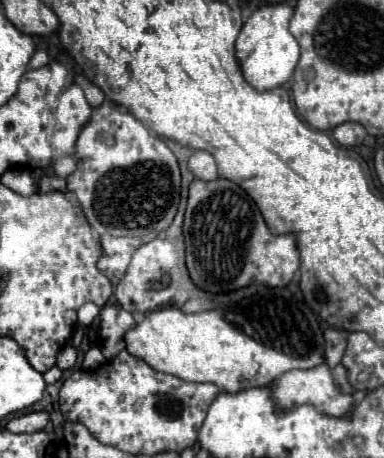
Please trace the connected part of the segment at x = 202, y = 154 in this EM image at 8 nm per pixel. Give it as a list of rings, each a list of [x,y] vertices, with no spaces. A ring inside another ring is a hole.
[[[195,150],[189,158],[189,170],[199,180],[215,180],[217,178],[217,164],[215,158],[205,150]]]

